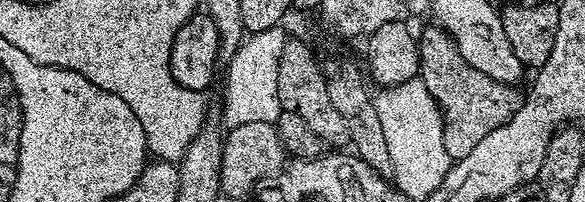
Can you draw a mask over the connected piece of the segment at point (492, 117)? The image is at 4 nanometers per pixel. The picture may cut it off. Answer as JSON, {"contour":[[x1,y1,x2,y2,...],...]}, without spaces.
{"contour":[[433,23,427,25,427,29,423,33,419,32,416,37,418,72,424,87,431,92,432,99,442,110,444,146,451,162,455,162,464,159,464,155,468,155,468,151,472,151,472,147,476,147,476,143,480,143,480,139,484,139,484,135,488,135,490,132,496,131,496,127,508,123,516,110,521,107,524,97,521,92,517,93,519,90,515,86,500,83,496,79,484,75,484,71,476,71,476,67,472,67,466,62,464,55,460,55,456,43,444,30]]}

